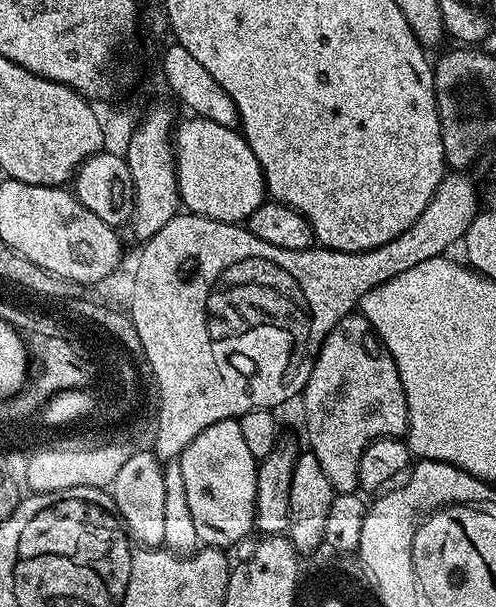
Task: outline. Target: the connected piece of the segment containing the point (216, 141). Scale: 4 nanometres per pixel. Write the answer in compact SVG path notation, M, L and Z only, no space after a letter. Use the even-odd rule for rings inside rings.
M187 117L173 131L175 172L179 178L179 197L190 214L204 215L222 223L242 224L265 202L267 182L253 157L253 149L236 128L217 125L217 121Z

